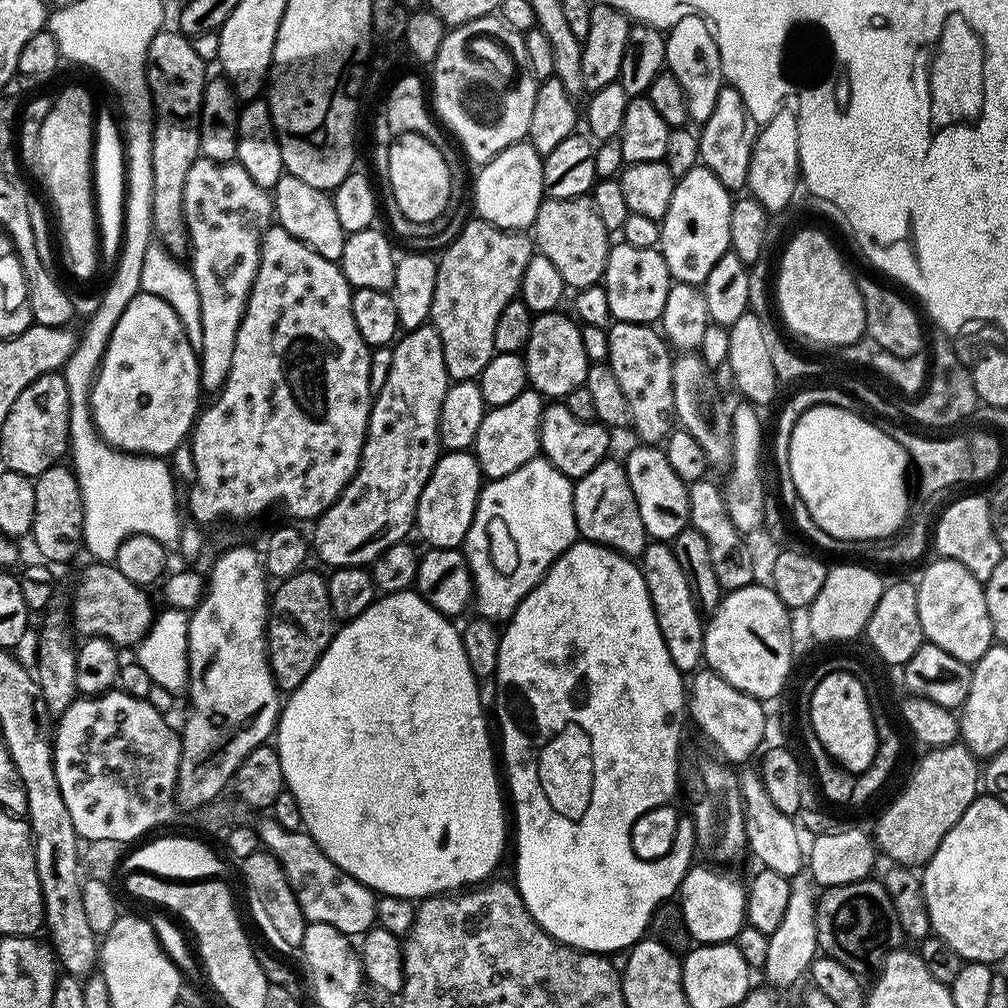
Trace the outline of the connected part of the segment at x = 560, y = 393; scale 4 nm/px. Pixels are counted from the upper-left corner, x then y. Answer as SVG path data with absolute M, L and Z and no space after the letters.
M563 311L541 312L533 319L528 345L522 353L524 365L528 371L529 385L545 398L563 398L570 390L584 387L584 379L588 373L589 359L582 346L581 325L571 315L563 316Z

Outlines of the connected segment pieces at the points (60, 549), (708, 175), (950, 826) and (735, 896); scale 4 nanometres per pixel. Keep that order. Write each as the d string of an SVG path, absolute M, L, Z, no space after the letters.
M61 462L50 466L50 470L42 470L42 474L34 480L34 522L30 533L30 540L36 543L36 548L41 552L43 559L49 565L64 564L76 555L81 555L84 546L84 507L82 494L76 481L76 473L67 463Z
M698 166L690 170L690 174L677 179L670 210L659 221L658 245L673 281L703 285L718 258L730 250L730 210L733 199L733 193L724 189L722 182L714 178L709 168Z
M962 742L943 744L941 748L928 748L925 756L916 764L912 777L904 784L904 789L896 796L896 801L876 820L874 843L881 853L889 856L896 866L923 866L942 844L942 838L954 830L954 822L966 814L966 806L974 802L982 788L982 764Z
M716 866L708 867L712 868L689 868L678 889L678 903L686 918L686 926L697 945L727 944L735 941L736 935L743 930L746 923L746 884L743 879L740 881L738 877L731 876L728 870L721 870Z

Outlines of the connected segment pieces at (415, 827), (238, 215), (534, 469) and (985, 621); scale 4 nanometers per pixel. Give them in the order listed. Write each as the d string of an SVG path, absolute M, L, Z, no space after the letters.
M409 590L406 592L389 592L381 595L373 604L367 608L362 614L358 614L358 618L347 621L343 625L344 628L333 635L330 646L322 654L322 658L314 666L314 670L310 670L310 674L306 678L306 682L302 682L302 686L298 686L287 697L286 703L283 705L279 721L276 725L274 733L274 747L276 753L280 756L282 762L282 774L287 791L294 794L294 798L298 802L298 810L302 810L302 828L308 835L314 838L314 842L320 847L324 853L331 858L334 863L344 872L348 872L356 880L361 880L366 887L375 890L377 893L386 896L407 896L409 898L427 898L429 896L438 896L445 892L455 892L457 890L467 889L469 886L479 885L481 882L487 881L493 875L492 872L500 864L500 859L504 856L504 835L509 835L510 829L503 821L502 812L502 776L498 771L498 756L492 753L492 740L488 737L488 720L484 717L484 704L480 701L480 688L478 685L478 677L474 674L474 670L470 670L470 662L466 662L466 650L462 650L462 638L460 637L460 628L457 627L449 617L444 616L438 610L434 610L434 606L430 606L430 602L426 602L420 597L419 592Z
M208 154L201 155L186 173L186 186L182 190L184 224L188 228L188 252L192 256L190 267L200 303L198 331L204 336L212 336L212 345L208 348L208 364L206 360L206 388L212 394L220 391L230 370L238 326L244 317L248 295L258 274L260 239L264 237L265 230L274 224L274 200L269 189L256 185L254 178L250 178L250 174L246 174L246 170L238 162L231 163L219 164L218 161L211 160Z
M543 458L526 462L526 466L514 470L514 474L506 474L506 478L488 480L481 487L476 513L464 539L462 551L472 571L474 608L480 611L477 613L483 619L504 622L512 617L522 598L526 598L526 594L530 594L530 590L536 588L537 582L544 579L548 567L571 544L576 543L578 533L572 501L573 487L573 481L566 474L562 474L549 460Z
M943 558L933 561L916 584L918 618L922 618L924 639L971 666L994 643L983 583L958 562Z

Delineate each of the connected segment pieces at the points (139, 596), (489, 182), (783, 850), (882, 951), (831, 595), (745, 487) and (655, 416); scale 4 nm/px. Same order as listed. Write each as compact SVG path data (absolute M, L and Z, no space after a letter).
M92 562L89 568L80 576L76 584L76 593L72 596L72 612L70 624L81 637L101 636L111 644L136 646L147 632L152 629L154 611L152 600L147 596L145 589L139 584L125 578L115 563Z
M527 142L506 146L506 150L479 165L477 172L480 173L474 176L475 215L495 228L531 229L538 218L540 204L546 199L542 186L543 165L544 157Z
M755 767L747 768L743 769L745 772L739 773L739 777L742 798L744 799L748 852L751 855L756 855L761 860L759 863L763 867L774 870L774 874L782 874L789 878L799 877L806 864L806 848L805 845L800 845L801 829L793 817L782 814L782 810L778 810L778 806L774 806L770 794L766 794L759 771Z
M869 878L850 882L823 889L819 893L816 901L816 942L819 951L825 956L834 958L842 966L846 966L846 970L864 974L867 968L875 969L884 957L901 947L900 940L904 939L904 931L898 926L898 916L894 914L890 896L886 894L883 883L879 879Z
M836 562L826 574L826 582L822 582L822 590L818 590L818 598L806 609L808 615L808 632L816 640L828 644L831 640L852 640L859 637L868 625L870 614L874 614L874 606L878 606L878 598L882 598L885 577L879 576L875 567L864 562Z
M740 402L732 417L732 463L727 469L728 481L723 481L724 501L734 518L734 526L745 534L751 534L764 523L764 472L760 469L760 451L766 448L764 432L760 429L760 416L755 407L747 402Z
M615 321L608 328L610 350L606 363L614 370L622 394L626 394L626 406L630 406L631 427L641 436L643 443L656 446L667 441L676 420L674 398L673 349L663 335L651 324Z

